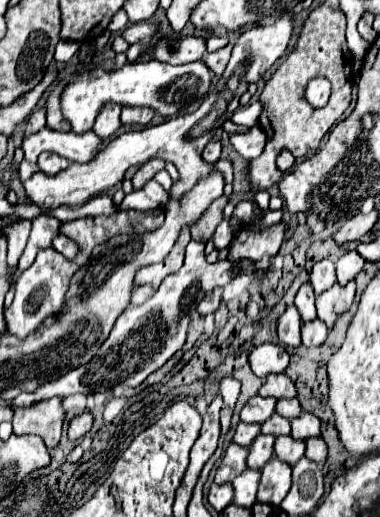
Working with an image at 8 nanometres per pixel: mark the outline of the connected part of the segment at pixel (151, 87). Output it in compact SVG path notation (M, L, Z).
M159 60L125 64L117 72L103 72L101 68L93 68L87 64L87 72L79 74L73 84L69 84L61 96L61 110L69 120L73 132L87 132L93 128L95 114L99 114L99 106L103 102L117 102L121 106L149 106L163 116L175 116L189 104L195 104L201 96L209 92L211 72L203 62L191 62L173 66Z

